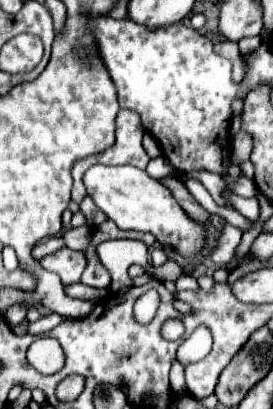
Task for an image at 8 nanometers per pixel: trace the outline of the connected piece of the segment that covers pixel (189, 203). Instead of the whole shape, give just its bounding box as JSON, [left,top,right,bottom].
[161,177,211,223]

